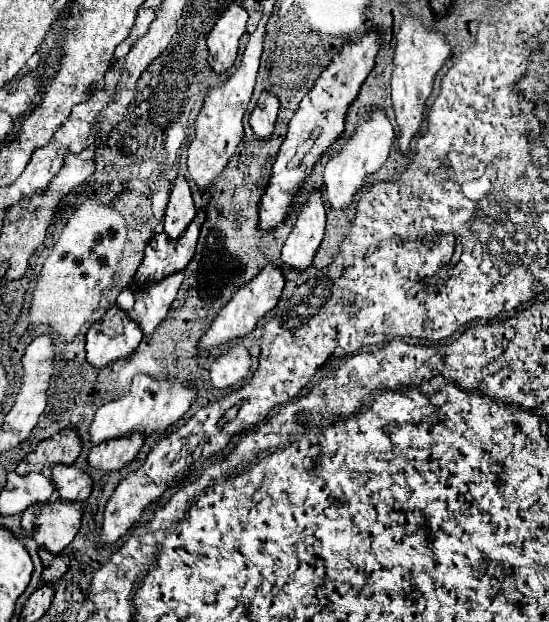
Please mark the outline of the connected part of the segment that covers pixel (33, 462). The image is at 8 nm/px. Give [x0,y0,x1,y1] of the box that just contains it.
[17,430,81,474]

